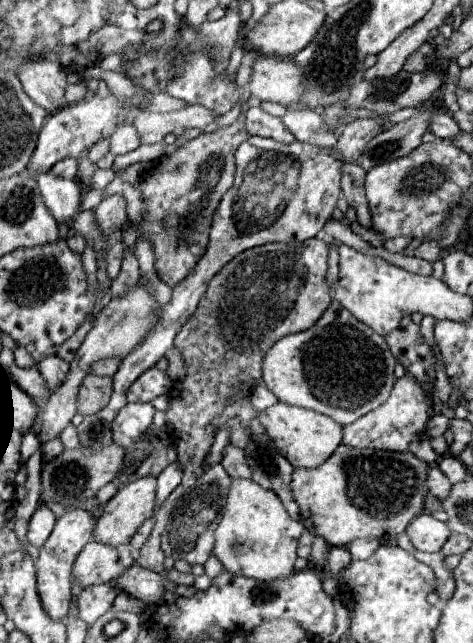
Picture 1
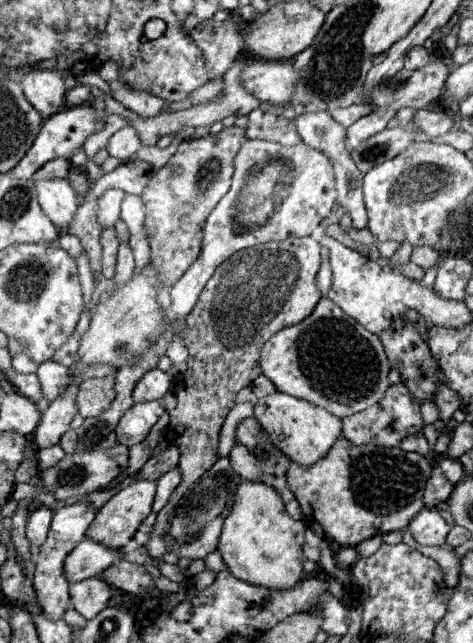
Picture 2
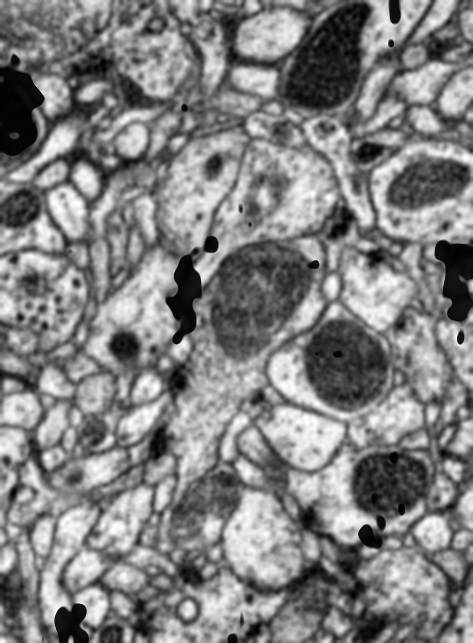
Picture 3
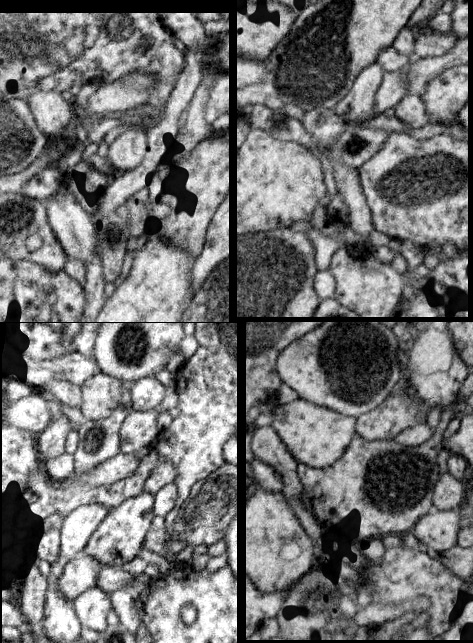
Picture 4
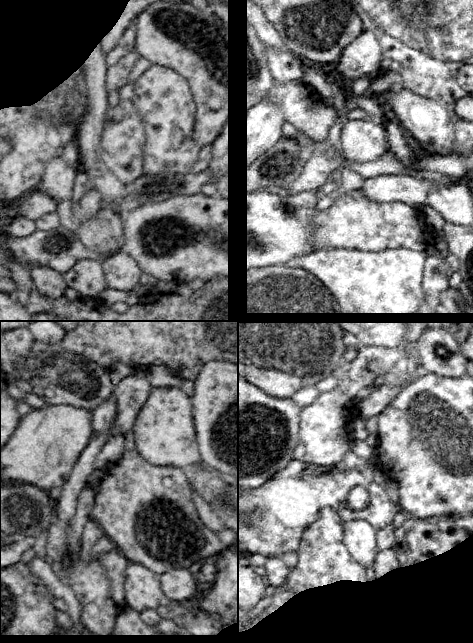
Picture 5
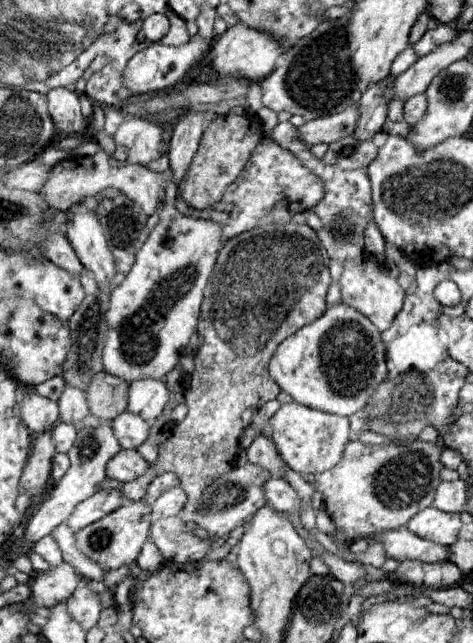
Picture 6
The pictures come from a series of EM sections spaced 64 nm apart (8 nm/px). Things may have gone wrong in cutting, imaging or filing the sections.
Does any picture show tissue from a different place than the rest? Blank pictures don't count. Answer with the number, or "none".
none

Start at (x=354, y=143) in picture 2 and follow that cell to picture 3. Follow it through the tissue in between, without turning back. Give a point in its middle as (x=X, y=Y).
(x=394, y=108)

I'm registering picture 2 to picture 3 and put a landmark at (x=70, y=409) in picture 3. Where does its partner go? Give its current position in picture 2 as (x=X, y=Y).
(x=70, y=412)

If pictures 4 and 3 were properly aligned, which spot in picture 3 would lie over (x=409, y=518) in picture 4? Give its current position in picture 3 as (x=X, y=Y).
(x=406, y=520)

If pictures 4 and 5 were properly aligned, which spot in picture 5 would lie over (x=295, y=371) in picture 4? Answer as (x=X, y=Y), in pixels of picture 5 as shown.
(x=211, y=380)

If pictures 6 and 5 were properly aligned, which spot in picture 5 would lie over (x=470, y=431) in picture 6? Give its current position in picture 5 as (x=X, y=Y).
(x=245, y=584)

